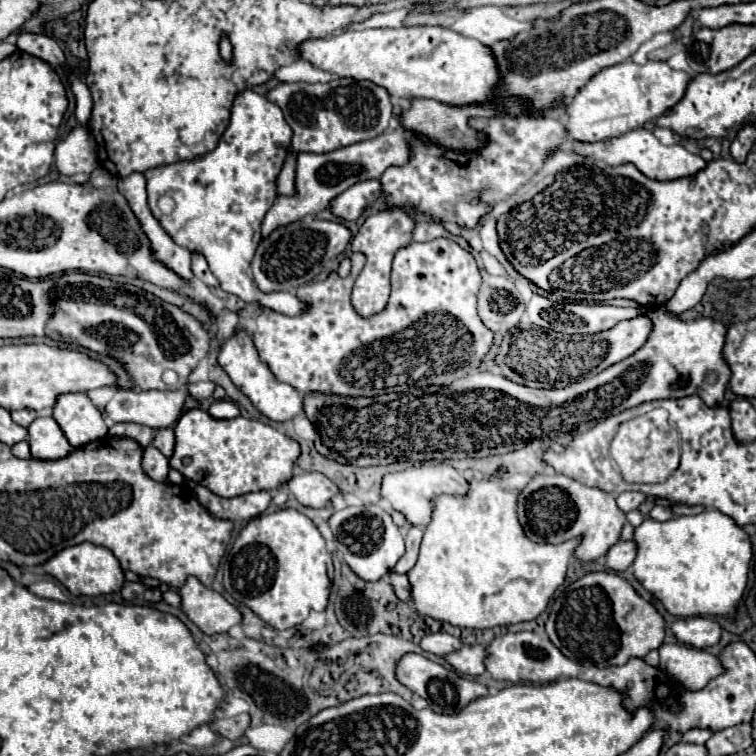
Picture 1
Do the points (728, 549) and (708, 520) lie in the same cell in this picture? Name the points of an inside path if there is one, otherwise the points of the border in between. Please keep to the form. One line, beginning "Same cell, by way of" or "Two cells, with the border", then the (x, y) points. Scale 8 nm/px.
Same cell, by way of (718, 535)

